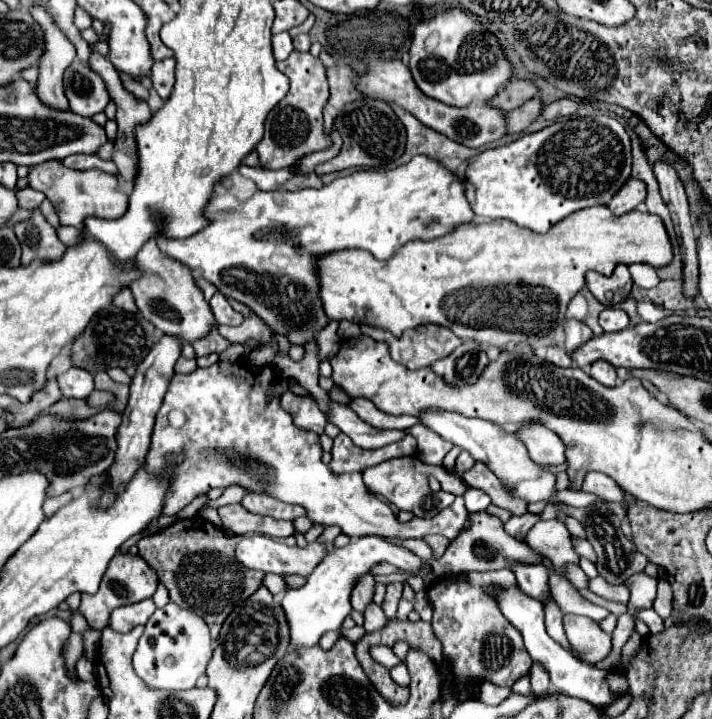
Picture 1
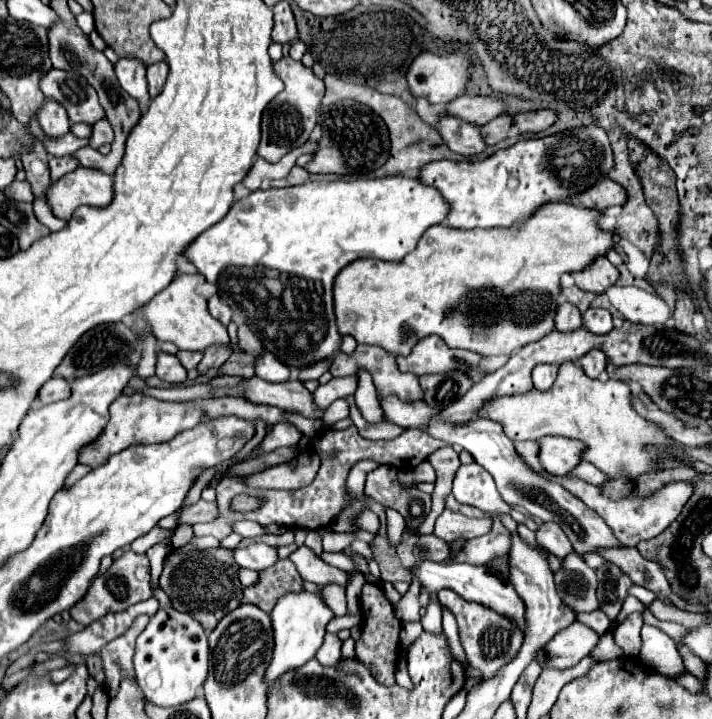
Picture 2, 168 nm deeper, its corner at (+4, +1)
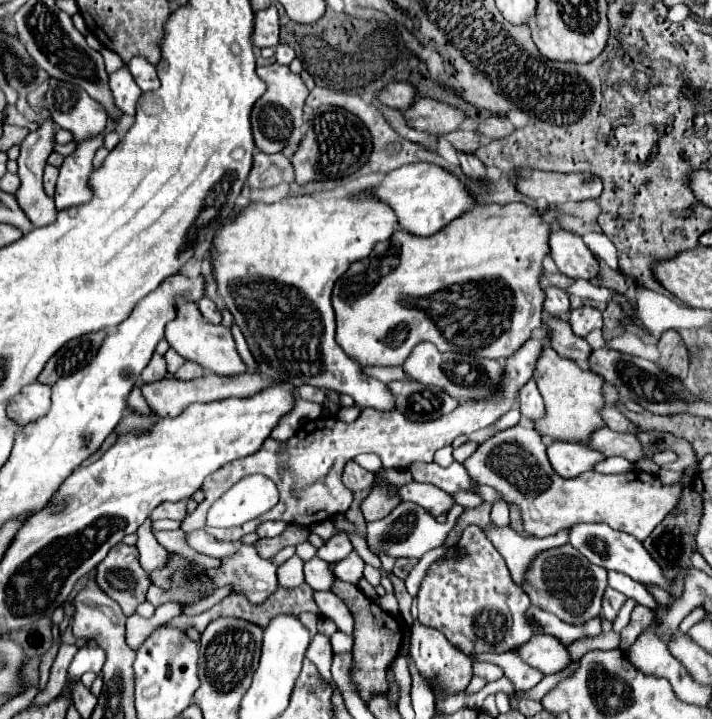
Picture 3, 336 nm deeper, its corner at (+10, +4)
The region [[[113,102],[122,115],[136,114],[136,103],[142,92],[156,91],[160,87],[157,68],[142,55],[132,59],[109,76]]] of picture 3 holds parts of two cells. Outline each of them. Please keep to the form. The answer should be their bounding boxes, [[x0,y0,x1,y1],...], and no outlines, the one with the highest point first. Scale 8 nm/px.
[[125,55,160,92],[109,65,142,116]]

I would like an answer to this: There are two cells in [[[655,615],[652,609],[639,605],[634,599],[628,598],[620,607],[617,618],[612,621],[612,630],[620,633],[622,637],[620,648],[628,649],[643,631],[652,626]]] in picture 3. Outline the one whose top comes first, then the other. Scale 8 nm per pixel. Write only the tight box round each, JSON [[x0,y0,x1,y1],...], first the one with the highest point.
[[612,599,637,633],[620,604,655,650]]

